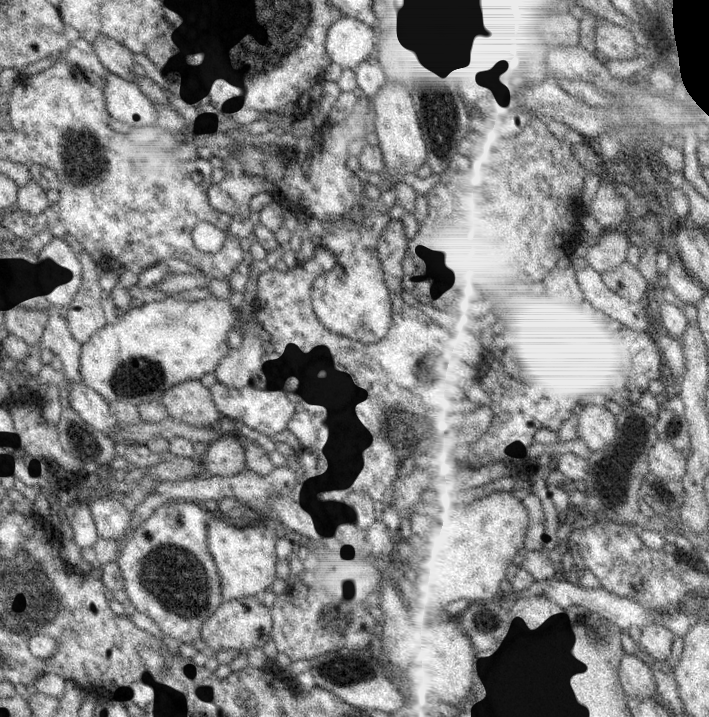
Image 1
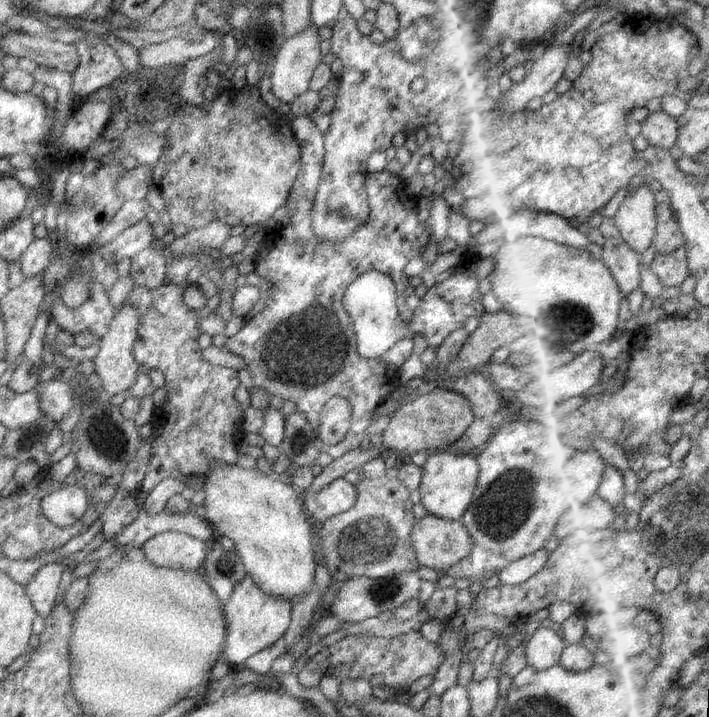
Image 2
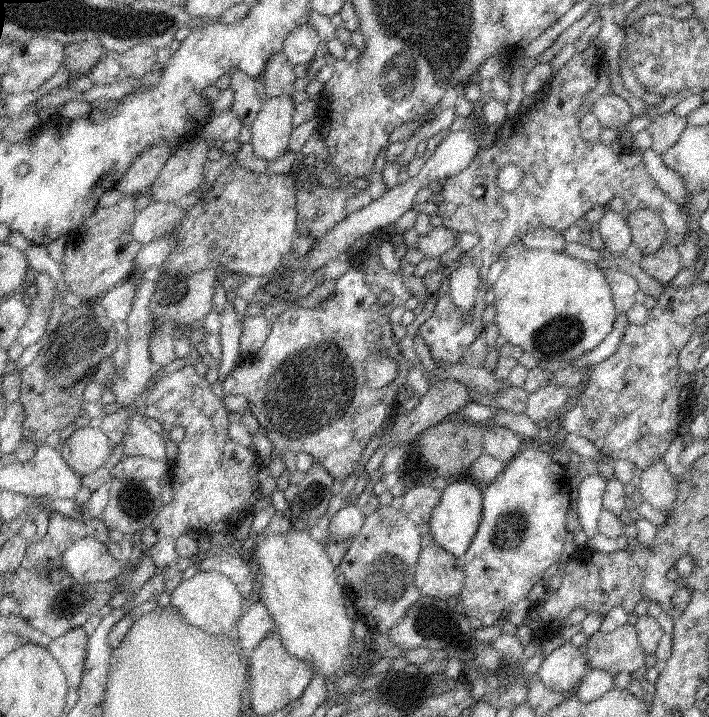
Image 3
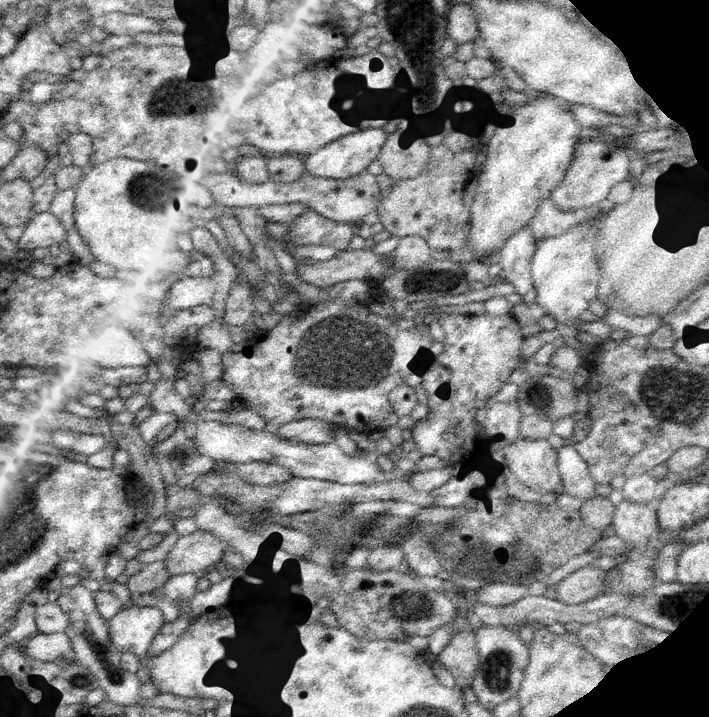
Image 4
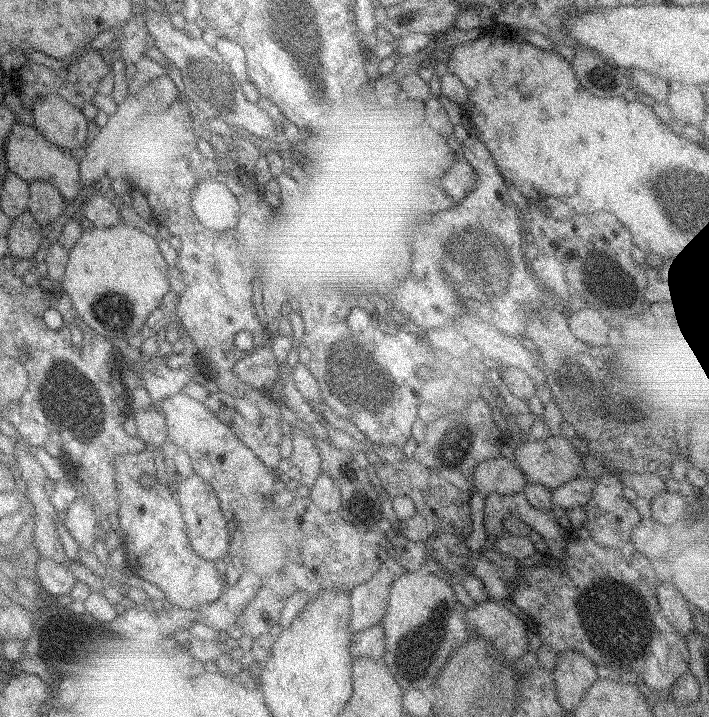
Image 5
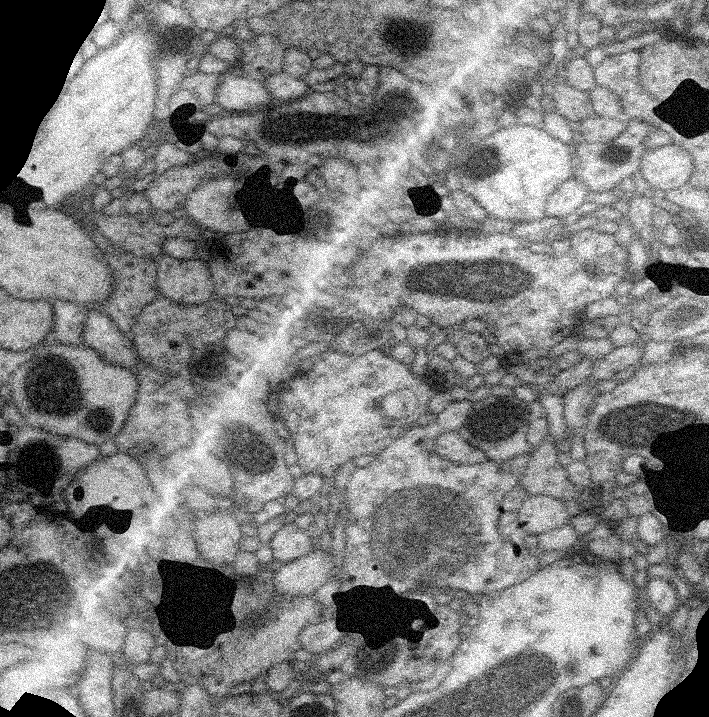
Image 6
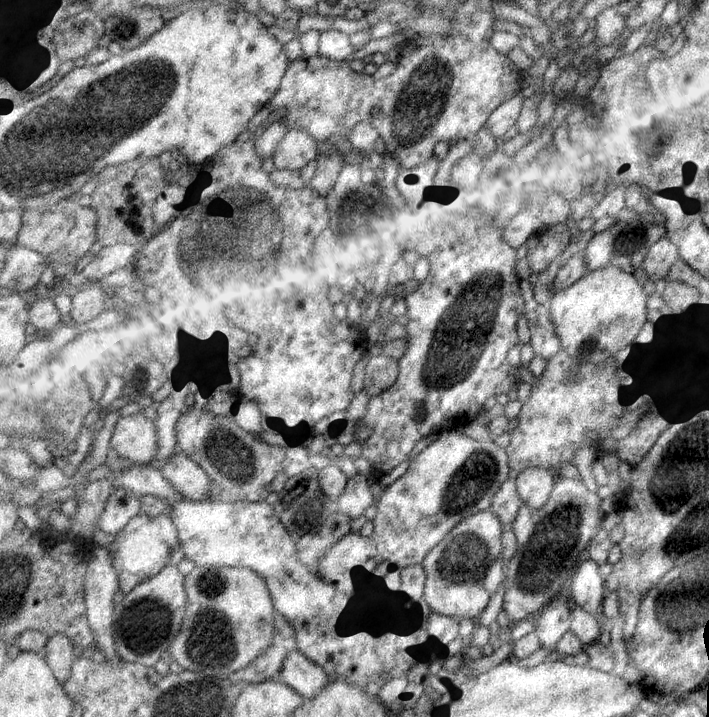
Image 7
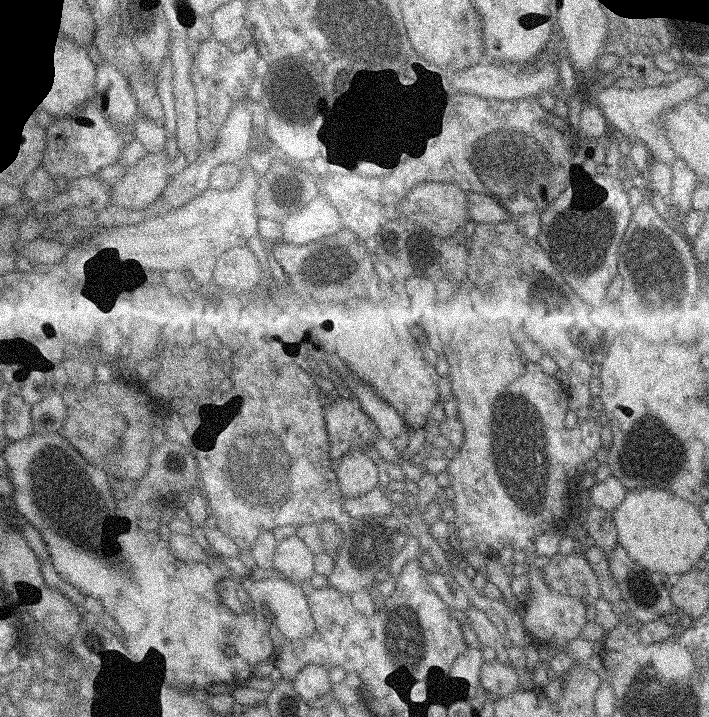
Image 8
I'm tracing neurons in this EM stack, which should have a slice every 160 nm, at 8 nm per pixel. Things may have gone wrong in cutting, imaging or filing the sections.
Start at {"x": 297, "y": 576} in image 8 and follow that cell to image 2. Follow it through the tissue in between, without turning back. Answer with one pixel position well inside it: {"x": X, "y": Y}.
{"x": 294, "y": 65}

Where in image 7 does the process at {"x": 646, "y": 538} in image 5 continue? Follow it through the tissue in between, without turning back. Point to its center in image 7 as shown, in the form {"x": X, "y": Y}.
{"x": 0, "y": 519}

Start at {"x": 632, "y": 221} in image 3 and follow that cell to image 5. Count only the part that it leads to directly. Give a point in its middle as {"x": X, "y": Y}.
{"x": 45, "y": 203}

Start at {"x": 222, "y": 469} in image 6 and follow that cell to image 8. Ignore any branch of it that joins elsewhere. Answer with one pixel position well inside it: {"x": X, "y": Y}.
{"x": 318, "y": 219}

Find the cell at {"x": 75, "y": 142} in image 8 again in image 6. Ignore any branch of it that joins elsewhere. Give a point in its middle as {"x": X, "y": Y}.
{"x": 95, "y": 693}

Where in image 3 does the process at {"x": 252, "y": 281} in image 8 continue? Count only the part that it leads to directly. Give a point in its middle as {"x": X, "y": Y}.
{"x": 87, "y": 450}

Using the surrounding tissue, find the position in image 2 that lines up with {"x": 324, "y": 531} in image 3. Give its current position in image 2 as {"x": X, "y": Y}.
{"x": 314, "y": 493}

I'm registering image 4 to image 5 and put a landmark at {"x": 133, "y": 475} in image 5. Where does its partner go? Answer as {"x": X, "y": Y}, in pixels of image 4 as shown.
{"x": 271, "y": 112}

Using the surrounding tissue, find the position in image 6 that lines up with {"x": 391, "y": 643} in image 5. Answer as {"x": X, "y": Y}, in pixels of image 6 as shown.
{"x": 73, "y": 370}

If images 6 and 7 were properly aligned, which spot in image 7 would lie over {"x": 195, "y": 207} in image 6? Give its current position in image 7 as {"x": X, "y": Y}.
{"x": 433, "y": 588}

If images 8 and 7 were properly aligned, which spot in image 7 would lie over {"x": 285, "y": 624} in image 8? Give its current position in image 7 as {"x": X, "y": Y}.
{"x": 302, "y": 100}

